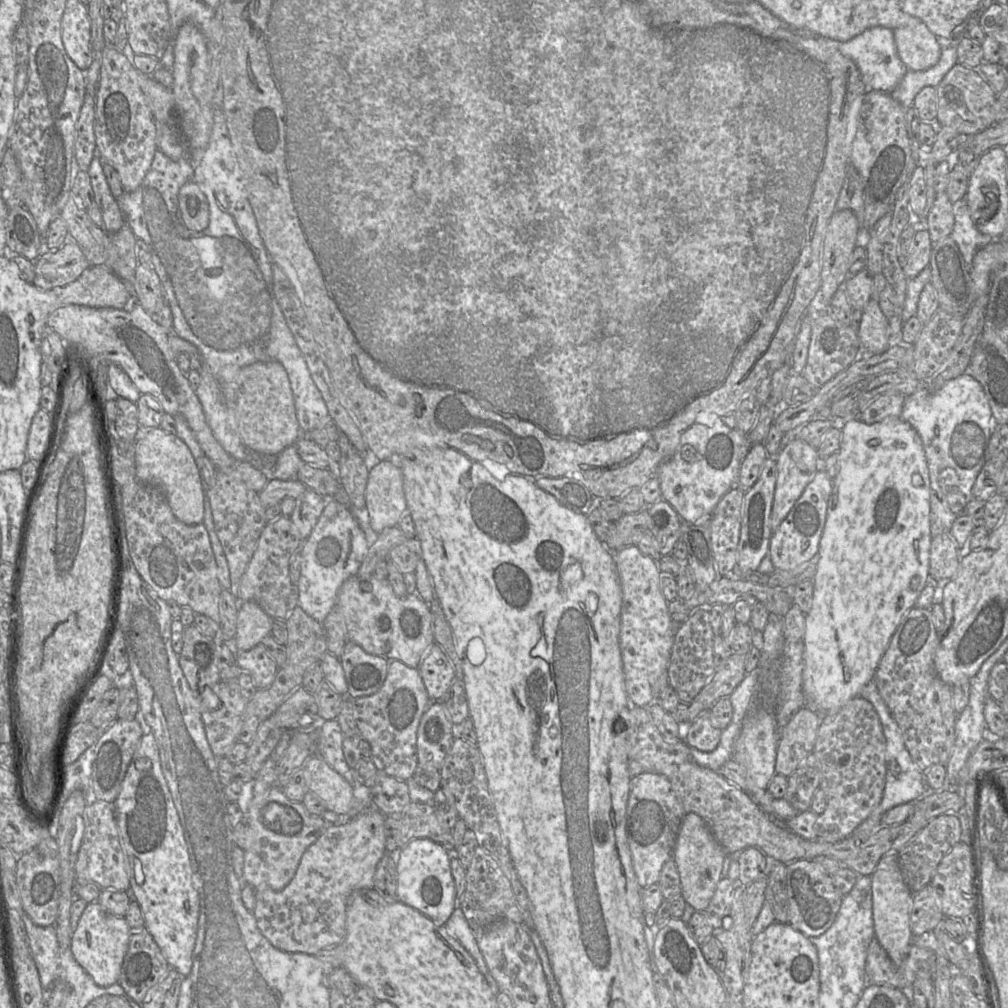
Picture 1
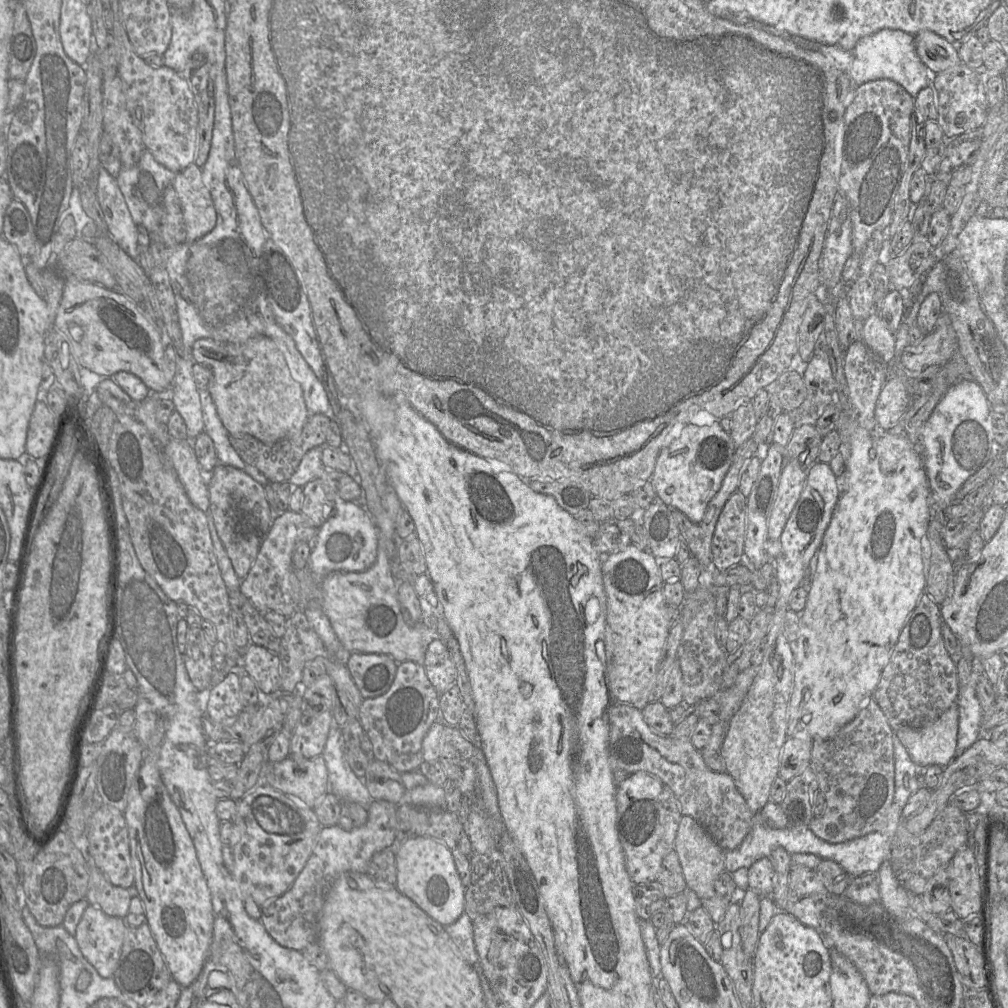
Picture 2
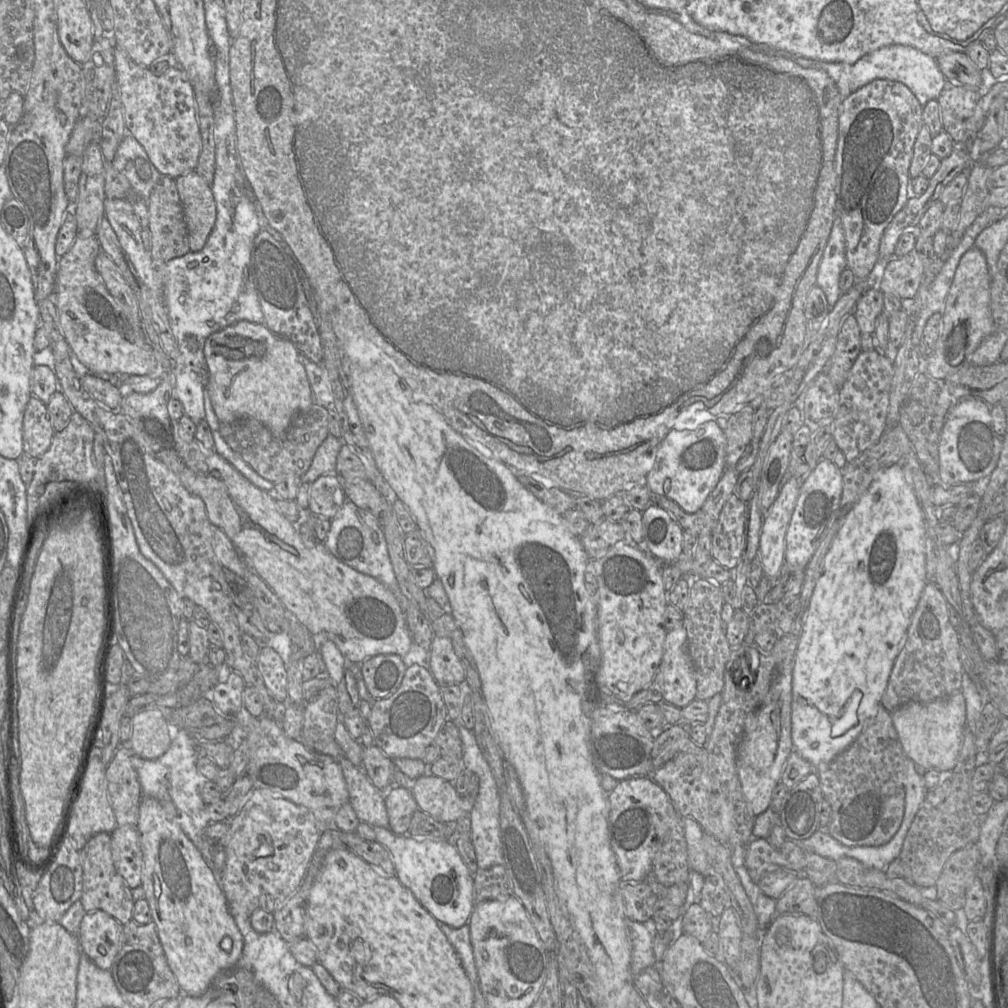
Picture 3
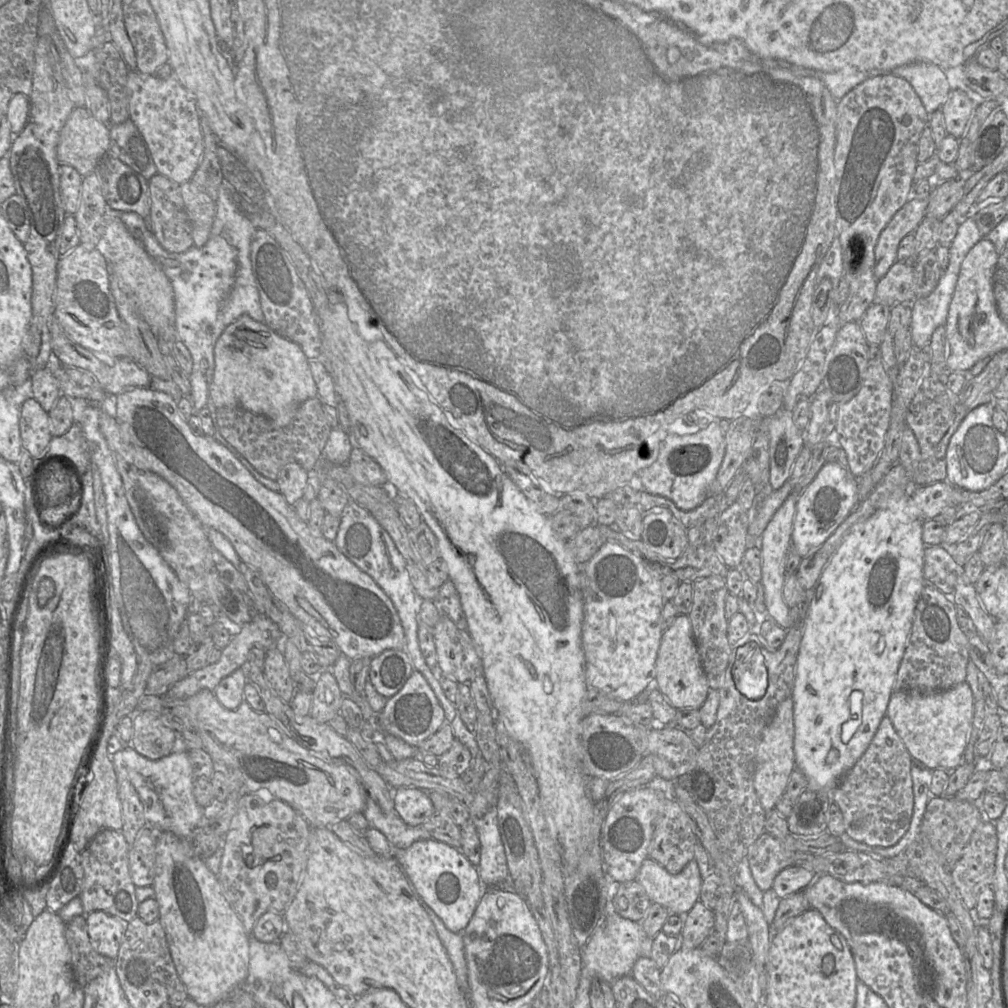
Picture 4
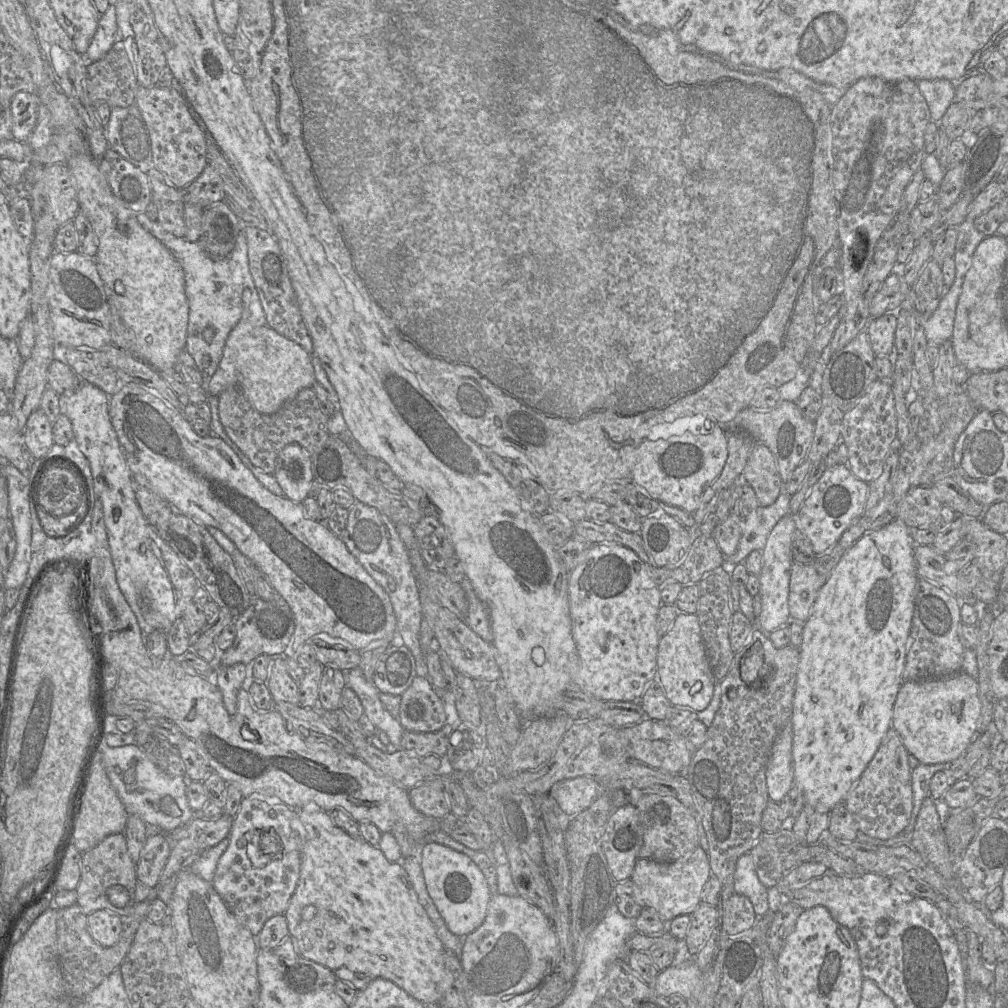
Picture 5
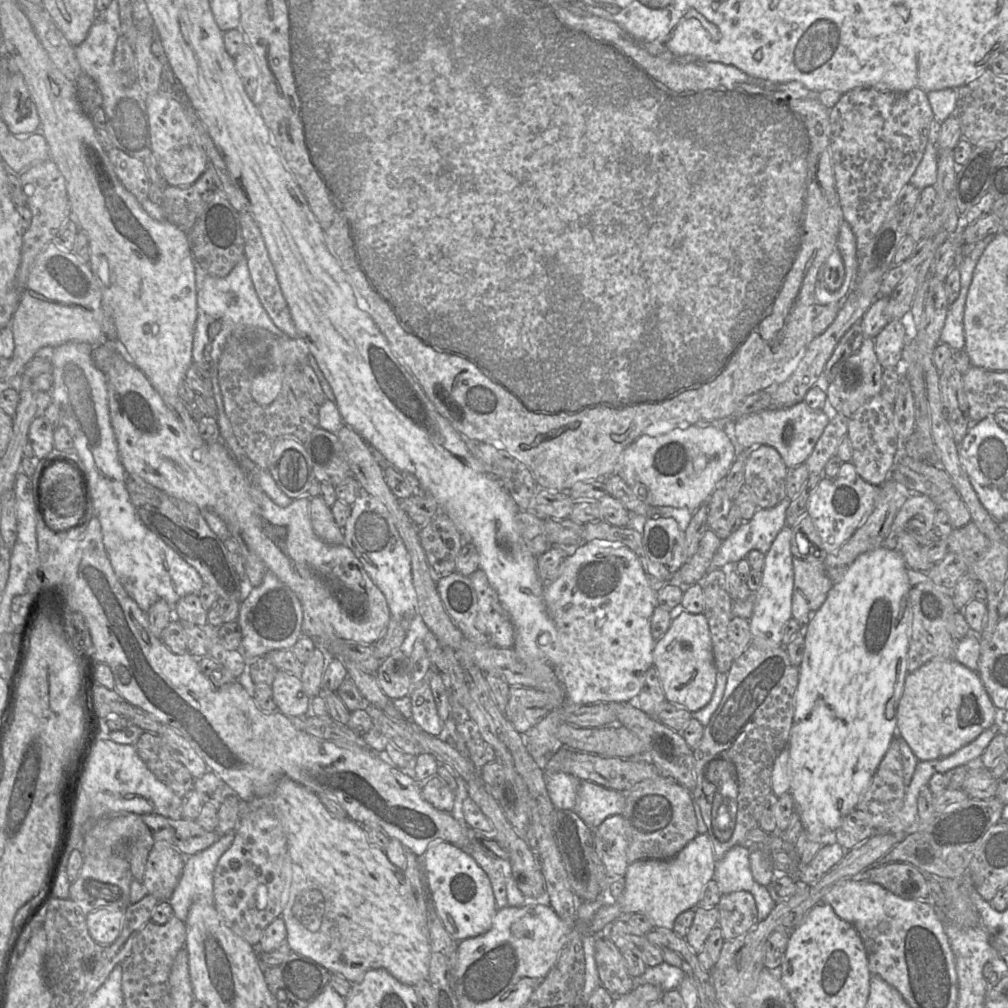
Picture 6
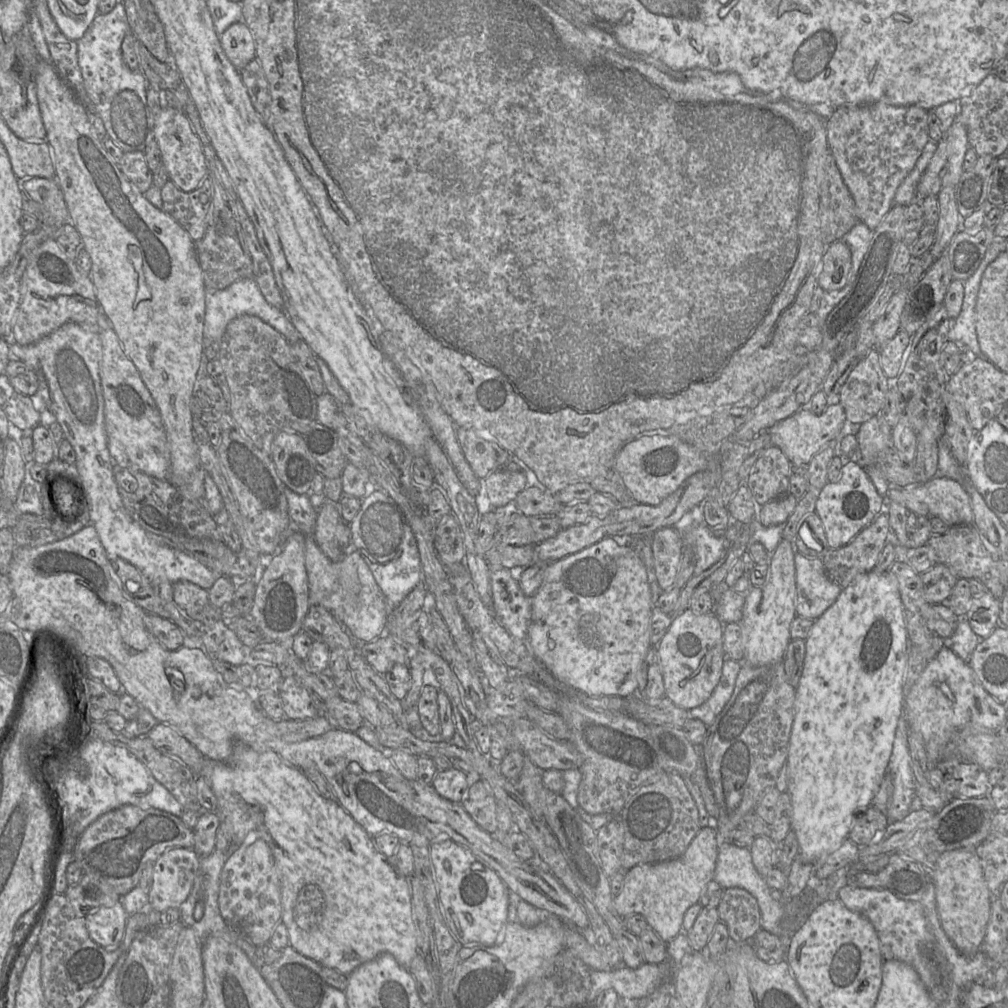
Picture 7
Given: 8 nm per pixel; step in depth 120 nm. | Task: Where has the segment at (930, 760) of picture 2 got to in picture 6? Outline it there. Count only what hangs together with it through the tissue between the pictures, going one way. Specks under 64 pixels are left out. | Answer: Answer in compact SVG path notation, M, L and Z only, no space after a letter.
M936 657L907 674L896 711L897 735L907 742L919 761L935 760L949 756L972 742L998 721L999 714L978 672L962 665L955 658Z

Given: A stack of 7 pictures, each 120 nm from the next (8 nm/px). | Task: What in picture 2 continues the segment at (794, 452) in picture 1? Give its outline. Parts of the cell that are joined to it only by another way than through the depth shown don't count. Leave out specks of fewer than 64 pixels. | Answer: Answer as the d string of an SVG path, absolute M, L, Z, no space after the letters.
M786 462L782 468L764 541L765 551L771 561L780 552L780 536L803 490L806 475L806 469L798 463Z

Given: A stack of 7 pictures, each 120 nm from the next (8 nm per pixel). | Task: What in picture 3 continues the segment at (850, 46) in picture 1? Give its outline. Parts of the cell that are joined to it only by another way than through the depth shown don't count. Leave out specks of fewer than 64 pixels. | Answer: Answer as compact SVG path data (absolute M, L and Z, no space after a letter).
M905 44L882 47L863 56L857 62L848 64L834 62L821 64L821 68L834 80L843 100L861 87L875 80L890 80L904 84L916 97L922 107L930 100L937 100L946 83L936 62L936 57Z

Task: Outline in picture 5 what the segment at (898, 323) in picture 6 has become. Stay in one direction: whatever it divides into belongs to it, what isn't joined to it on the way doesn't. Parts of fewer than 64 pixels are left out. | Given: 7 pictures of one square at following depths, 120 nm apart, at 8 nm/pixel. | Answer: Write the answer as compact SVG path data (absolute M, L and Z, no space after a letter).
M886 313L878 318L871 319L866 332L871 348L876 356L891 356L895 346L895 330L897 317L895 313Z

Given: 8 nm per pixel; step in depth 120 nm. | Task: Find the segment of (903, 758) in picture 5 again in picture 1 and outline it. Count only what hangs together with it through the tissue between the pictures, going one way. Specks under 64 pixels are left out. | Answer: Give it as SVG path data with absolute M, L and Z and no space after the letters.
M860 696L854 697L836 712L822 715L812 753L818 763L819 787L826 795L826 807L822 813L815 813L810 809L799 812L786 821L785 826L812 841L838 842L851 835L882 799L886 774L885 749L885 737L879 717L872 704L866 699Z

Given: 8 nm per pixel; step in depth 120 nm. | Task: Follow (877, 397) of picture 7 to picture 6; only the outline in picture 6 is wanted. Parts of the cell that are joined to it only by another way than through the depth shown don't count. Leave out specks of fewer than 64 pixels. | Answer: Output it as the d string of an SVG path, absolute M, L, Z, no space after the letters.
M864 338L860 348L845 360L834 379L827 384L826 393L829 404L835 411L847 418L872 397L881 394L883 368L880 365L872 338Z

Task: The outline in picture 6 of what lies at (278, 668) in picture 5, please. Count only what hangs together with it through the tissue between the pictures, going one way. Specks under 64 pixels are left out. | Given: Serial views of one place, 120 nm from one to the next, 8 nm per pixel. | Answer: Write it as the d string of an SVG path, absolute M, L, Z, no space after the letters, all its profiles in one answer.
M277 670L271 684L277 710L288 717L313 715L310 713L309 698L303 692L299 675Z

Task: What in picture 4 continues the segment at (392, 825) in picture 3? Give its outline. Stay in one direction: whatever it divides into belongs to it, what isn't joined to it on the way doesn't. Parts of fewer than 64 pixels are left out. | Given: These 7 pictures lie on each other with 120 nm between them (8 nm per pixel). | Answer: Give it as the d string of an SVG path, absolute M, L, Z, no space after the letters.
M399 787L393 799L394 810L410 826L422 825L435 814L428 793L417 787Z

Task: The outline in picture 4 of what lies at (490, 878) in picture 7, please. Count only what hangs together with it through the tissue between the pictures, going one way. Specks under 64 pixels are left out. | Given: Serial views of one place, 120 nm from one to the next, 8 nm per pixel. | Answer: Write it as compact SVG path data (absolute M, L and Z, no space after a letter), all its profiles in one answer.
M428 838L418 840L409 847L393 849L392 856L403 869L414 892L454 933L463 933L480 898L489 889L478 871L463 852L447 843Z

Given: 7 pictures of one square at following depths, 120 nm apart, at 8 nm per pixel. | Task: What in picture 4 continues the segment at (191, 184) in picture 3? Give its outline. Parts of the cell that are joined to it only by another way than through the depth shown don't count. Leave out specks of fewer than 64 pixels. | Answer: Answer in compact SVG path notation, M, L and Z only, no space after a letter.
M192 181L180 185L181 196L192 228L193 245L204 246L216 216L216 202Z

